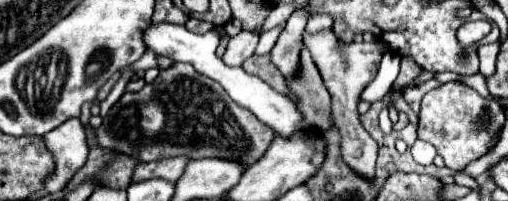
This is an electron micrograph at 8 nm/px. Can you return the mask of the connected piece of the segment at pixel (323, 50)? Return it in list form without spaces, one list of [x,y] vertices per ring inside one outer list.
[[[325,29],[317,35],[305,33],[303,41],[305,41],[305,47],[309,49],[323,81],[325,81],[325,87],[331,93],[333,125],[339,129],[339,135],[341,135],[341,157],[349,165],[349,169],[353,169],[359,177],[365,177],[367,181],[371,181],[375,175],[377,143],[363,129],[363,125],[359,121],[359,113],[357,113],[357,103],[359,103],[359,95],[365,89],[365,85],[369,85],[377,73],[377,67],[383,57],[381,45],[377,41],[373,41],[373,43],[361,41],[361,43],[341,45],[331,29]]]

